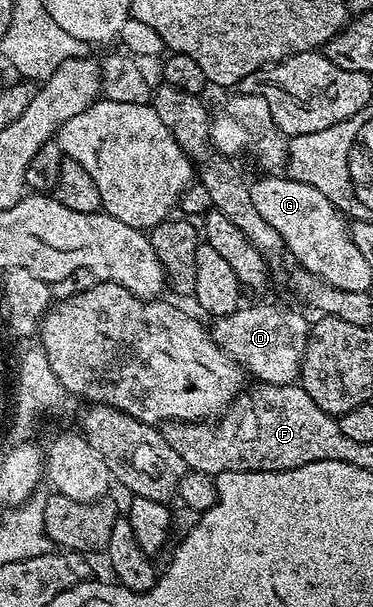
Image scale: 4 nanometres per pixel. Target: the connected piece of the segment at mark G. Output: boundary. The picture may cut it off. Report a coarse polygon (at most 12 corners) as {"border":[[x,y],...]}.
{"border":[[286,175],[250,182],[253,203],[299,265],[357,246],[344,214]]}

